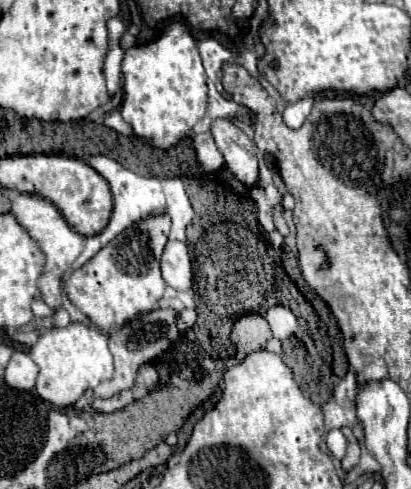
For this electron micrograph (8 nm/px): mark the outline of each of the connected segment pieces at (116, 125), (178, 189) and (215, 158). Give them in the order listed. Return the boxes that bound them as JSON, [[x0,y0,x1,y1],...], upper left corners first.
[[104,110,132,136],[162,178,194,242],[194,132,224,172]]

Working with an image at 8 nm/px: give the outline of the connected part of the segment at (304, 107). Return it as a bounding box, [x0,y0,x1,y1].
[282,94,316,128]

